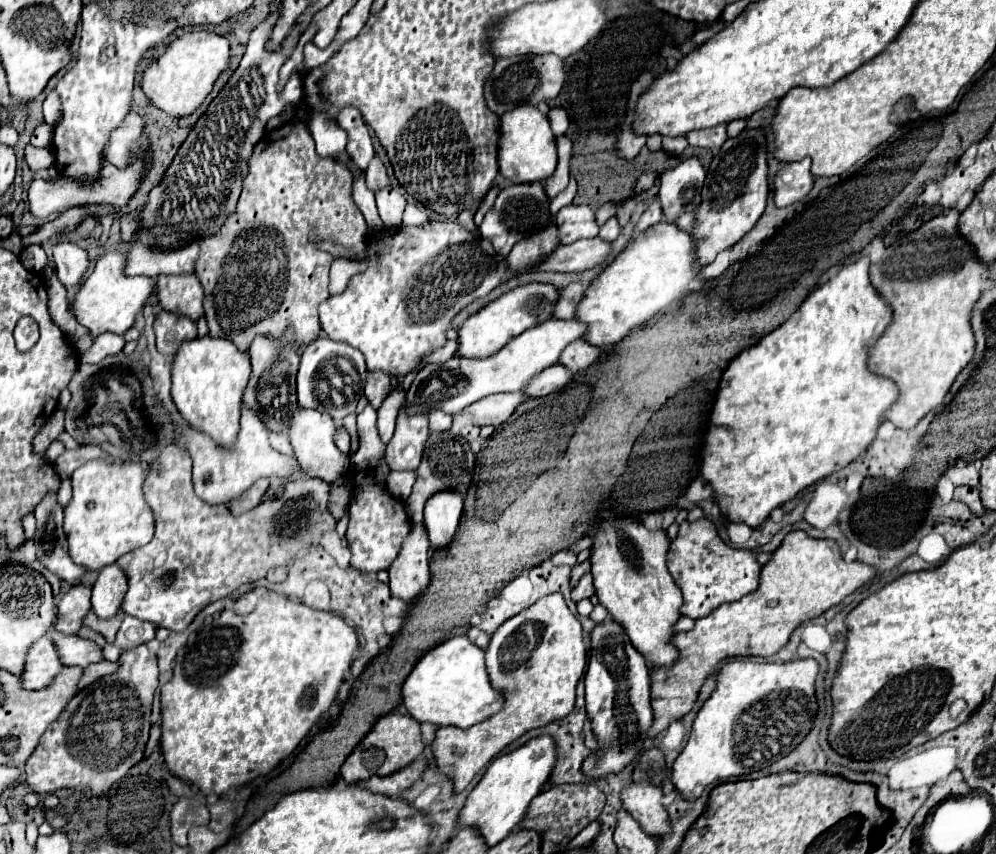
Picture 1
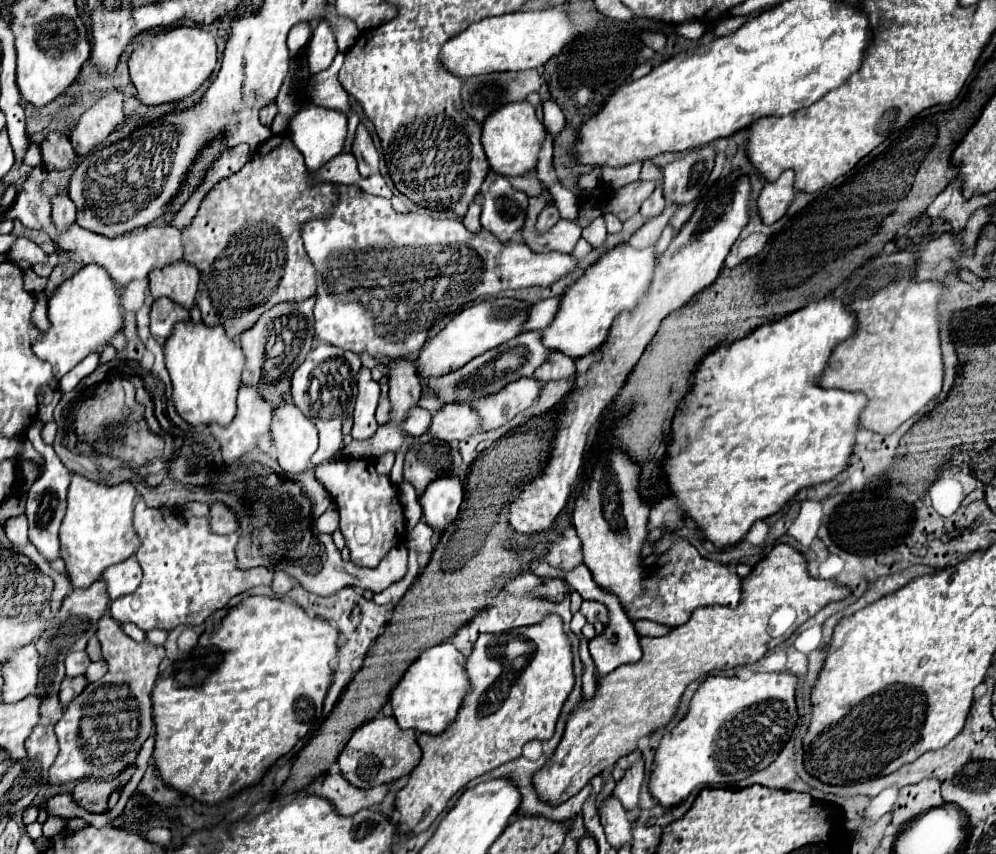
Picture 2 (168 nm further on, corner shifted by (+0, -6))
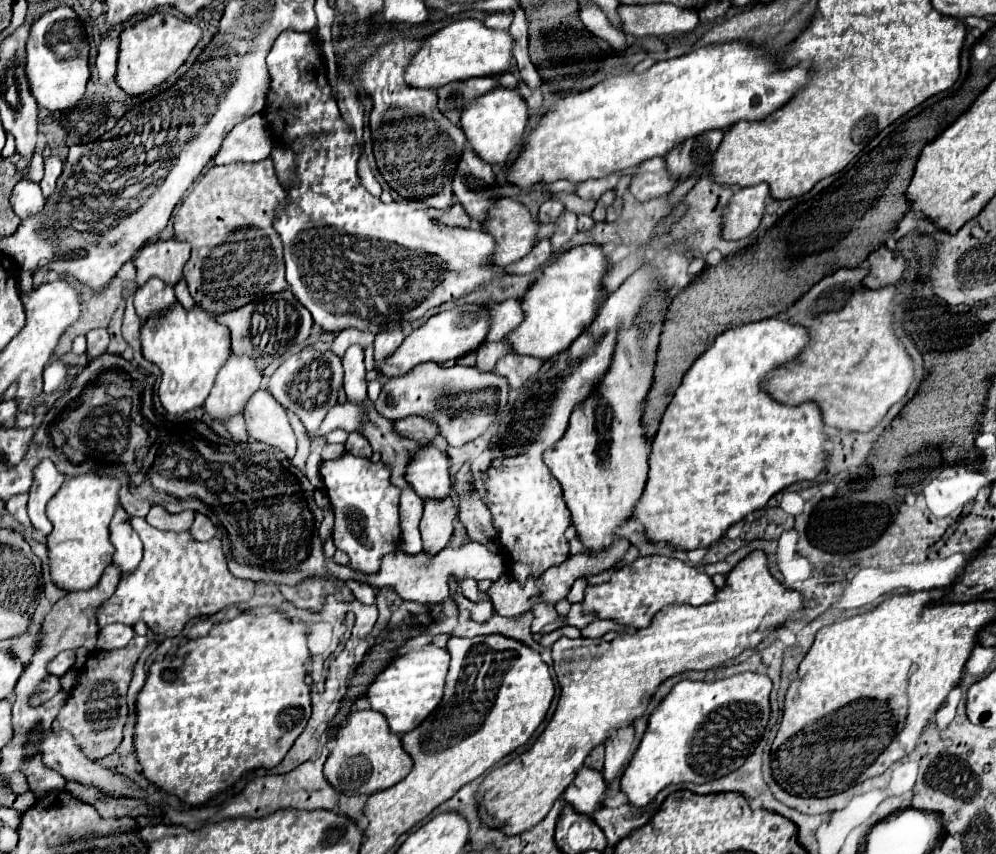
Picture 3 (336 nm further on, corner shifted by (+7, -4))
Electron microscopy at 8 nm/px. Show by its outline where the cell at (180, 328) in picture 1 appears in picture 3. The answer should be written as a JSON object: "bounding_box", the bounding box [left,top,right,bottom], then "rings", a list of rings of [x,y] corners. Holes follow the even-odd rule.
{"bounding_box":[135,278,175,320],"rings":[[[149,278],[143,286],[135,292],[135,310],[145,320],[149,314],[161,312],[175,302],[173,286],[165,284],[159,278]]]}

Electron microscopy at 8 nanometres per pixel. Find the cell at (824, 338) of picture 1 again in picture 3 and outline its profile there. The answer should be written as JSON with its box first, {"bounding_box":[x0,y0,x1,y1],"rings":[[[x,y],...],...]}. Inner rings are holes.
{"bounding_box":[631,318,827,550],"rings":[[[767,318],[723,332],[687,370],[653,438],[649,480],[631,514],[631,518],[641,522],[649,542],[669,542],[683,550],[695,550],[699,544],[711,546],[723,538],[731,524],[763,508],[769,498],[783,488],[817,478],[827,458],[823,450],[827,436],[823,434],[819,406],[809,402],[801,406],[783,406],[761,390],[765,374],[793,360],[807,342],[809,334],[803,326]]]}

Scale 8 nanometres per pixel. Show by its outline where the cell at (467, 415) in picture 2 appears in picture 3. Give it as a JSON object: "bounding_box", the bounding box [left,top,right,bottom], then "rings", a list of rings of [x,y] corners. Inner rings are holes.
{"bounding_box":[393,416,437,444],"rings":[[[407,416],[407,418],[395,420],[393,430],[399,436],[411,438],[419,444],[429,444],[437,436],[437,428],[433,426],[433,422],[425,422],[425,418],[421,416]]]}

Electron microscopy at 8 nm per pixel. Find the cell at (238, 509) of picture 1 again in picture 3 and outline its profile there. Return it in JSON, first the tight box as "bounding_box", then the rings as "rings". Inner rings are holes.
{"bounding_box":[189,514,217,542],"rings":[[[195,514],[195,522],[189,528],[189,534],[191,534],[193,540],[207,542],[207,540],[211,540],[215,536],[215,532],[217,532],[215,526],[211,524],[211,520],[205,514]]]}

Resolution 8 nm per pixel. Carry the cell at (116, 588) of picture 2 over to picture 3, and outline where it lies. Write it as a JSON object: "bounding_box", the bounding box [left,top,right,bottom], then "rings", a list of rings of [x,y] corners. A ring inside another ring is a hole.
{"bounding_box":[109,506,143,574],"rings":[[[119,506],[115,510],[115,516],[111,520],[109,532],[111,532],[111,544],[115,546],[113,562],[121,566],[123,574],[129,574],[129,570],[135,570],[143,556],[143,544],[137,532],[131,528],[129,514]]]}

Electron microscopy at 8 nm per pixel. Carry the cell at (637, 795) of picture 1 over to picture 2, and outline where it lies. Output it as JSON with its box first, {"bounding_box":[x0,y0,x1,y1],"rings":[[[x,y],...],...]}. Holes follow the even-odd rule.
{"bounding_box":[612,760,644,810],"rings":[[[640,760],[624,774],[624,778],[616,786],[616,792],[612,792],[612,796],[616,796],[626,810],[638,810],[642,784],[644,784],[644,762]]]}

